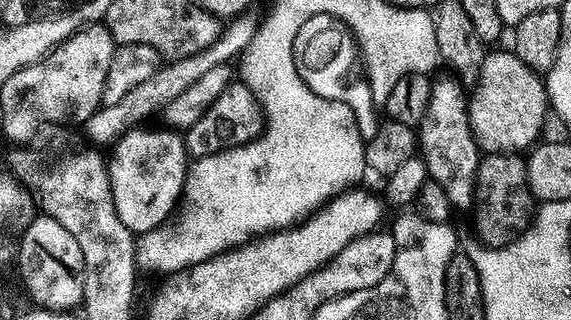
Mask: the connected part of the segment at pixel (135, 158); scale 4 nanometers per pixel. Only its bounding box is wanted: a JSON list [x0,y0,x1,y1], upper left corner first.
[108,126,188,234]

